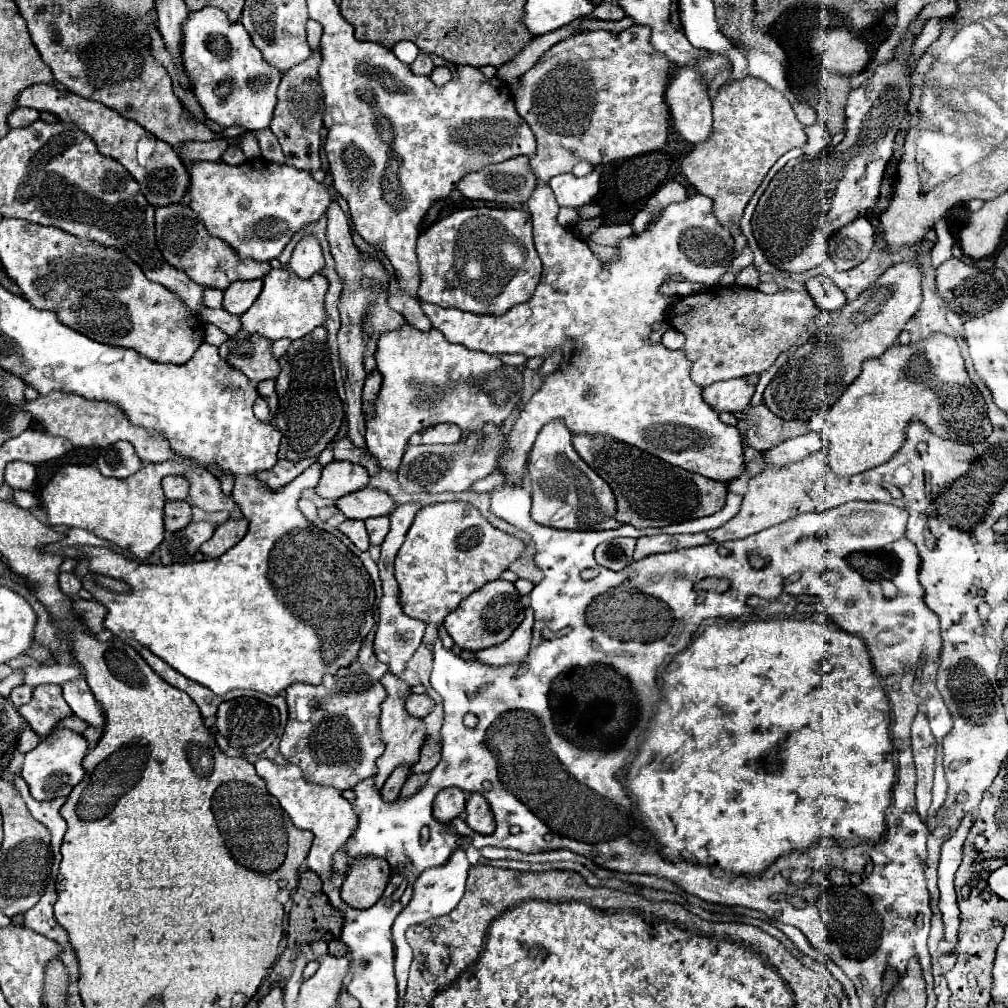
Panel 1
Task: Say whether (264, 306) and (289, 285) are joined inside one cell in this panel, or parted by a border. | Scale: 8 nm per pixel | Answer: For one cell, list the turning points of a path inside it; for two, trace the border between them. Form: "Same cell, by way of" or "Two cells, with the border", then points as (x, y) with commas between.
Same cell, by way of (290, 286)

